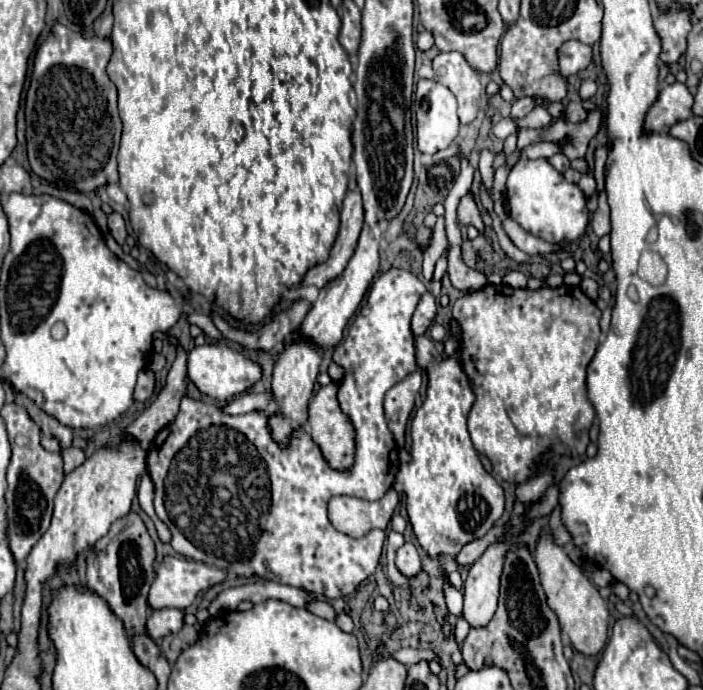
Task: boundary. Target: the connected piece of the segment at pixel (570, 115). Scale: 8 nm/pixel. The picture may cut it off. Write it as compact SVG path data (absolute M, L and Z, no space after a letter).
M570 102L566 109L566 118L572 123L583 121L588 115L588 111L581 102Z

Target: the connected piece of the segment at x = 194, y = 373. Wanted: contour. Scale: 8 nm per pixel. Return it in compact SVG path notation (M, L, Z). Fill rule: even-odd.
M202 345L194 347L188 355L188 375L190 381L208 397L216 401L226 401L238 393L248 391L254 383L262 379L260 363L252 361L244 353L228 347L228 345Z

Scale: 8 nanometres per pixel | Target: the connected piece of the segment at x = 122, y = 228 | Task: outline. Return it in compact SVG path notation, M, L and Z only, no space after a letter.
M112 213L112 215L108 217L108 227L110 227L112 237L114 237L120 245L124 245L124 241L126 241L126 225L124 225L124 219L122 219L120 213Z

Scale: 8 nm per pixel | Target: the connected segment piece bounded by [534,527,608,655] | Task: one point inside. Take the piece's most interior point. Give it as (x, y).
(583, 615)

